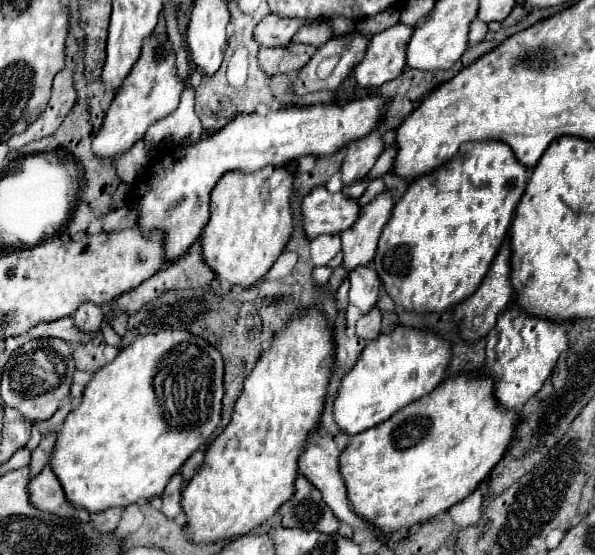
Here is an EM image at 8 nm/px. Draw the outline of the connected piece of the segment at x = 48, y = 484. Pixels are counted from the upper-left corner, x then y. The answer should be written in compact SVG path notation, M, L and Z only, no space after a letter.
M45 466L39 476L35 476L29 482L29 492L31 492L31 504L39 510L57 514L57 516L73 516L75 508L71 502L65 498L63 488L53 474L51 466Z

